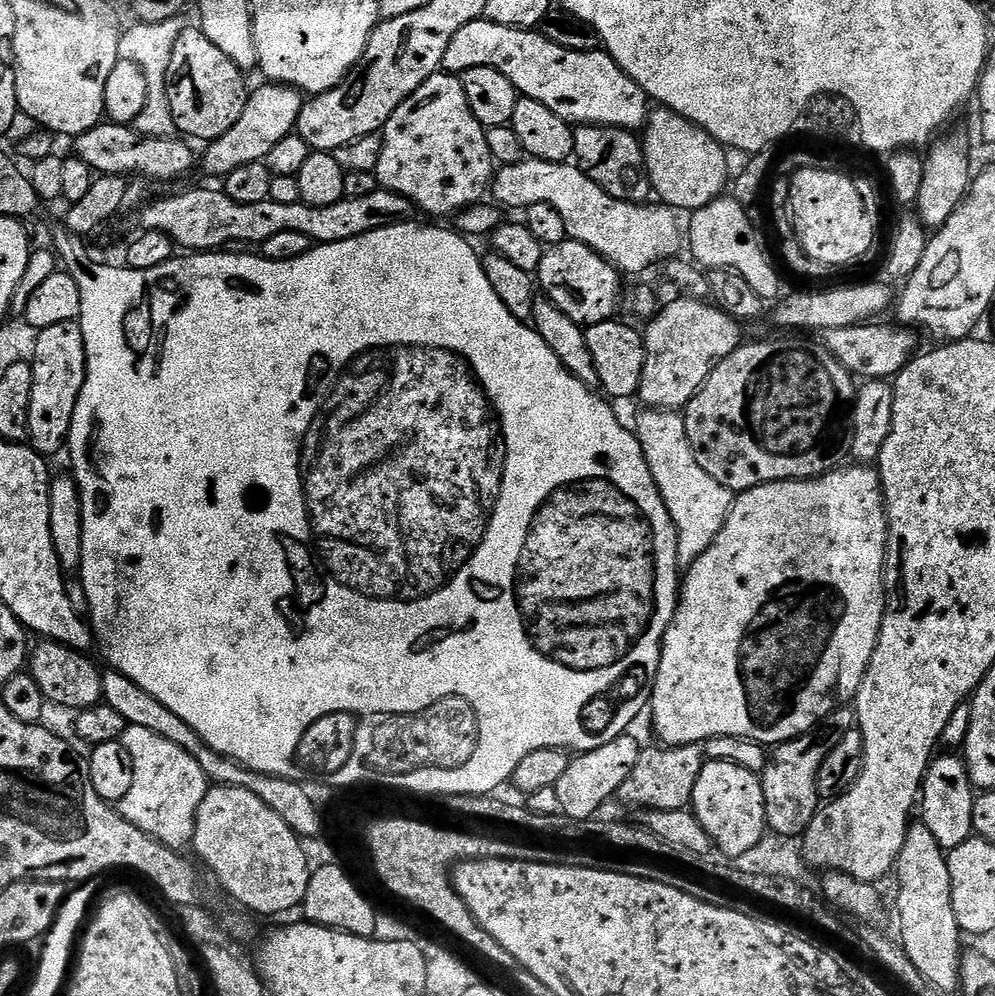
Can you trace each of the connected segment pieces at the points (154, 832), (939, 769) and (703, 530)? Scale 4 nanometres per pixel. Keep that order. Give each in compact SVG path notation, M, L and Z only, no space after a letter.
M127 725L120 741L134 762L134 783L116 805L117 812L168 848L179 852L187 849L194 839L196 811L210 787L202 766L188 751L142 726Z
M956 754L937 755L928 766L928 772L924 776L924 787L918 801L918 816L938 838L941 848L951 850L962 846L962 842L972 839L972 819L974 818L974 802L977 793L972 786L972 780L968 777L968 771L963 759Z
M648 408L637 418L634 431L650 466L650 474L664 499L667 519L676 528L680 564L692 564L716 541L724 519L732 509L734 494L729 488L714 482L714 478L698 466L686 438L684 417L679 411Z

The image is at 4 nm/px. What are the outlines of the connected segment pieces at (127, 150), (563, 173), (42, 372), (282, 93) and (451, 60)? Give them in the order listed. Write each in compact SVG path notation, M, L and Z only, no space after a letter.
M102 122L75 137L75 155L88 164L93 173L125 178L136 175L149 176L152 180L176 180L179 176L186 175L195 164L197 167L198 156L197 153L196 156L192 153L191 143L183 139L167 140L164 136L143 136L134 129L127 124Z
M525 158L517 164L505 164L497 167L492 177L490 196L497 205L503 206L505 209L508 207L527 210L535 203L549 203L562 216L565 230L571 239L590 246L597 254L610 261L616 269L624 274L644 272L651 264L656 264L659 260L668 262L679 253L676 251L679 250L680 244L682 248L682 233L672 214L673 209L660 202L639 208L641 206L639 203L614 198L610 194L606 194L606 190L602 190L597 184L590 182L590 178L586 178L583 170L577 168L572 162L555 164L545 160Z
M77 321L58 322L58 326L39 329L35 359L30 364L32 393L28 407L28 440L37 452L49 454L67 445L87 366L84 330Z
M261 83L261 88L253 87L248 94L248 101L242 110L242 118L226 130L218 139L211 141L202 152L202 168L218 178L228 176L238 166L259 164L267 161L270 150L274 150L274 142L282 142L282 138L293 135L300 117L305 97L297 89L286 84Z
M483 18L470 22L450 38L442 65L449 74L486 66L506 74L521 97L550 106L573 126L604 124L607 128L643 129L650 98L603 50L577 52L548 41L539 31L498 26Z

